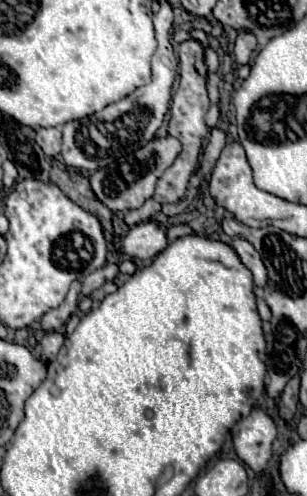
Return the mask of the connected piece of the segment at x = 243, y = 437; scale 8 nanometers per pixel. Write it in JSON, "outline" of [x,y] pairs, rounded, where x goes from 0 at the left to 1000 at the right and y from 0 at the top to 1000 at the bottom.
{"outline":[[[824,825],[811,841],[759,857],[752,877],[772,921],[831,950],[837,966],[850,966],[883,925],[889,889],[902,885],[902,861],[889,845],[850,825]]]}

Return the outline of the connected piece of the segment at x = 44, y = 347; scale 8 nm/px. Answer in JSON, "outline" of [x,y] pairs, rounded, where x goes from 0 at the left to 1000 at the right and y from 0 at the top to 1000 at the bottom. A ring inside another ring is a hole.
{"outline":[[[147,671],[147,679],[134,683],[134,728],[160,732],[173,728],[173,720],[186,720],[199,696],[205,696],[205,675],[199,671]]]}

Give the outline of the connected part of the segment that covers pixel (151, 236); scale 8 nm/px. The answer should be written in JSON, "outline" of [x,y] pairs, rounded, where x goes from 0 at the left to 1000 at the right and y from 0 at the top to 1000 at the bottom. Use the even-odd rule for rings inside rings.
{"outline":[[[498,446],[453,450],[453,454],[427,458],[401,482],[407,510],[420,518],[459,522],[459,526],[498,522],[524,502],[537,502],[537,494],[544,494],[537,466]]]}

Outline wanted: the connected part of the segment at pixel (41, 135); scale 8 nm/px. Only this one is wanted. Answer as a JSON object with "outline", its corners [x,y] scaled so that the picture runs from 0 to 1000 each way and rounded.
{"outline":[[[127,256],[114,280],[147,313],[160,313],[160,317],[192,313],[192,304],[199,304],[199,260],[192,256],[160,256],[160,260]]]}

